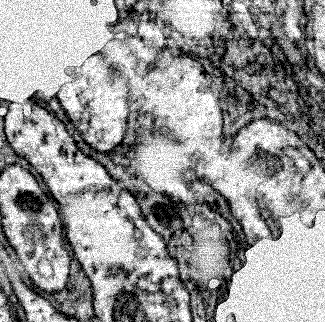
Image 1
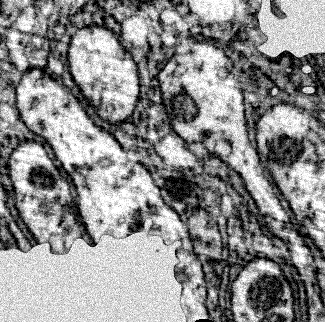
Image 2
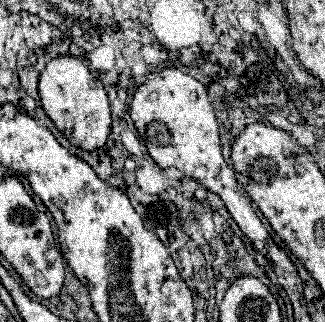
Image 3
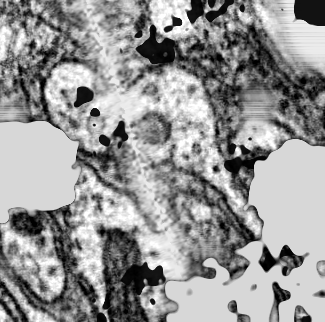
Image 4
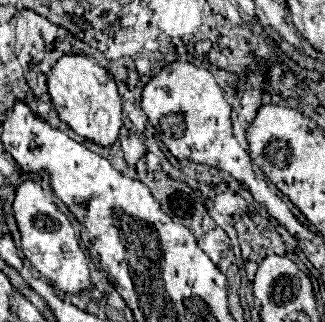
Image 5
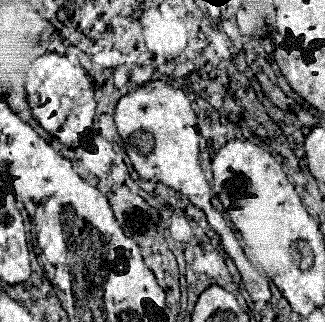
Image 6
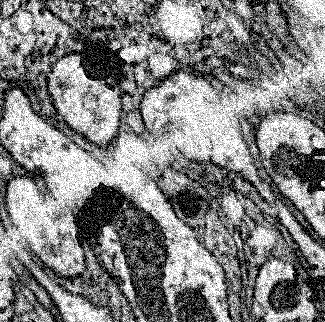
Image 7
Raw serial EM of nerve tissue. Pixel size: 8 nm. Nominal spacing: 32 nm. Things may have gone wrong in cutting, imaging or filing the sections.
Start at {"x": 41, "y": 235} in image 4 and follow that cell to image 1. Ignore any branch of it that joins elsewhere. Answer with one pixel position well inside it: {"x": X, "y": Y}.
{"x": 31, "y": 223}

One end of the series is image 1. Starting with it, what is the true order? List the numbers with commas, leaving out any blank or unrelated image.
1, 2, 3, 4, 5, 6, 7

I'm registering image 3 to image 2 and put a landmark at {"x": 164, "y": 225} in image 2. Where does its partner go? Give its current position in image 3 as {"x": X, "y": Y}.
{"x": 146, "y": 252}

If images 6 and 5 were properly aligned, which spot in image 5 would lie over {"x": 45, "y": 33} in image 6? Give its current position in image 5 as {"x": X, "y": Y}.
{"x": 59, "y": 36}

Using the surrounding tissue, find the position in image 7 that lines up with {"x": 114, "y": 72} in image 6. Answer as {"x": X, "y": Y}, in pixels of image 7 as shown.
{"x": 135, "y": 66}

